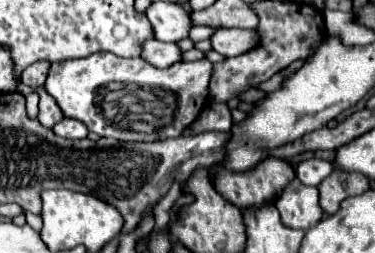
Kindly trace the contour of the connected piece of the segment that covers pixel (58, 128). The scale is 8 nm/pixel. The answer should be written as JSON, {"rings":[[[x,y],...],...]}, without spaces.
{"rings":[[[64,117],[60,123],[56,123],[52,127],[52,131],[60,137],[66,137],[66,139],[84,139],[88,135],[88,129],[80,121],[68,119],[68,117]]]}

